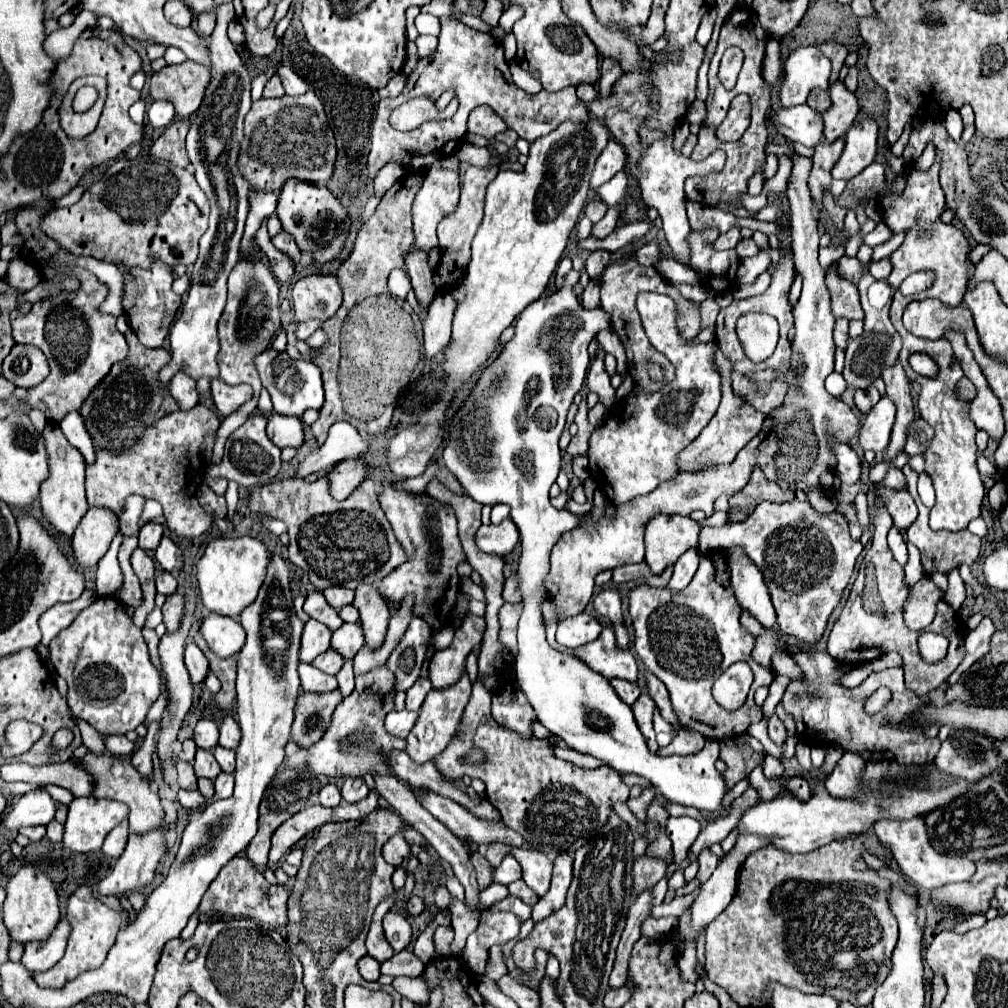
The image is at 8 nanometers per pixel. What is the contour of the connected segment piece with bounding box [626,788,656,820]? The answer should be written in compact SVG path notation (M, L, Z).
M644 788L642 790L642 794L638 796L638 798L630 798L626 804L628 804L628 808L640 818L640 820L646 820L646 806L654 800L654 790L650 790L650 788Z

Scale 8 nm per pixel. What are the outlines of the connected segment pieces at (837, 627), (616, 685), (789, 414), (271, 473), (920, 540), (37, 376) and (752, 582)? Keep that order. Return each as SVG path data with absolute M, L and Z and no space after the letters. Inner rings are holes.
M876 486L872 488L876 505L876 516L872 520L874 524L874 534L872 534L872 544L870 550L866 552L862 564L860 564L860 572L858 572L858 580L854 582L850 596L846 600L846 606L838 618L838 622L834 624L830 638L828 638L828 654L832 658L836 658L838 662L852 662L852 664L860 664L860 662L872 662L878 656L886 654L886 652L898 652L904 660L904 676L906 676L906 688L916 692L916 694L928 694L930 690L938 688L942 682L946 682L946 678L956 670L956 666L962 662L964 656L964 630L958 628L956 622L956 614L950 606L946 606L944 600L940 600L936 605L936 618L934 622L920 630L920 632L910 632L904 624L902 618L902 606L908 598L908 588L904 586L904 568L894 560L890 548L888 548L887 534L893 526L890 514L886 512L886 508L880 499ZM922 632L938 632L944 634L950 640L950 648L944 660L940 660L938 664L926 664L920 654L918 654L918 646L916 640Z
M612 678L610 680L614 692L618 694L620 700L624 700L628 706L632 706L636 702L636 698L640 696L640 688L634 684L634 682L626 682L626 680L618 680L618 678Z
M798 154L792 158L792 162L792 180L786 196L790 202L794 264L796 272L802 274L802 296L792 310L796 334L792 340L790 368L782 374L788 384L788 394L784 396L782 406L774 408L766 416L760 434L738 452L732 464L718 466L716 470L706 470L700 474L678 474L668 482L662 482L650 494L636 496L632 502L616 506L614 518L608 518L604 514L596 522L586 522L580 528L564 532L550 552L550 572L544 578L544 586L548 590L550 602L556 608L558 620L584 612L586 604L592 598L594 576L598 572L622 564L644 562L644 528L654 516L688 516L692 510L702 510L708 518L714 514L714 502L722 494L732 496L748 484L754 466L760 466L766 480L776 482L780 488L790 488L794 492L822 488L820 476L826 472L834 472L836 466L836 456L830 446L834 442L848 442L860 428L860 418L856 416L856 412L840 398L830 396L824 388L826 376L834 370L834 316L830 312L828 288L824 282L826 272L818 262L820 234L812 214L812 196L808 190L808 170L812 168L812 162L810 158Z
M252 414L248 420L228 436L226 440L226 452L224 458L218 466L208 466L206 478L226 478L226 480L236 480L244 488L258 488L268 482L272 482L280 470L280 450L272 446L272 442L266 436L266 424L268 416L266 414Z
M908 464L902 468L902 472L904 472L906 480L908 480L908 492L910 492L910 496L914 498L914 502L916 502L916 506L918 506L918 512L920 512L918 518L916 518L916 522L912 524L912 528L906 530L908 542L916 544L916 548L918 548L920 554L922 554L922 558L930 558L930 562L932 562L930 570L932 570L932 572L950 574L954 568L960 568L962 564L972 566L974 560L976 560L978 554L980 554L980 538L974 536L974 534L970 534L968 530L964 530L964 532L960 532L960 534L952 534L952 532L934 532L934 530L930 530L928 525L930 509L922 504L922 500L920 500L920 496L918 496L918 492L916 492L918 474L916 474Z
M16 344L2 364L4 378L22 388L38 386L48 376L48 370L50 368L44 354L28 344Z
M730 550L732 554L732 590L742 610L750 612L762 626L776 626L776 612L770 600L768 586L760 570L740 554L740 550Z

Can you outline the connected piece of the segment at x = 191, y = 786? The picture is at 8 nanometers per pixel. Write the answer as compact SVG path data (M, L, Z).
M176 760L176 770L178 770L178 786L184 790L196 790L196 774L192 764Z

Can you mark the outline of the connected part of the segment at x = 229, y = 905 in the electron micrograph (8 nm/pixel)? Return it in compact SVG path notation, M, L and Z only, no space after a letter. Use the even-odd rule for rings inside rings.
M238 854L214 878L212 886L206 890L206 894L202 898L202 904L200 904L200 910L198 912L216 910L220 914L254 918L256 922L260 922L264 926L278 928L278 926L286 926L288 924L286 922L288 920L288 916L286 916L286 900L288 900L288 892L284 890L284 886L272 886L272 884L268 884L268 880L264 878L264 874L260 870L256 870L244 858L244 854Z

